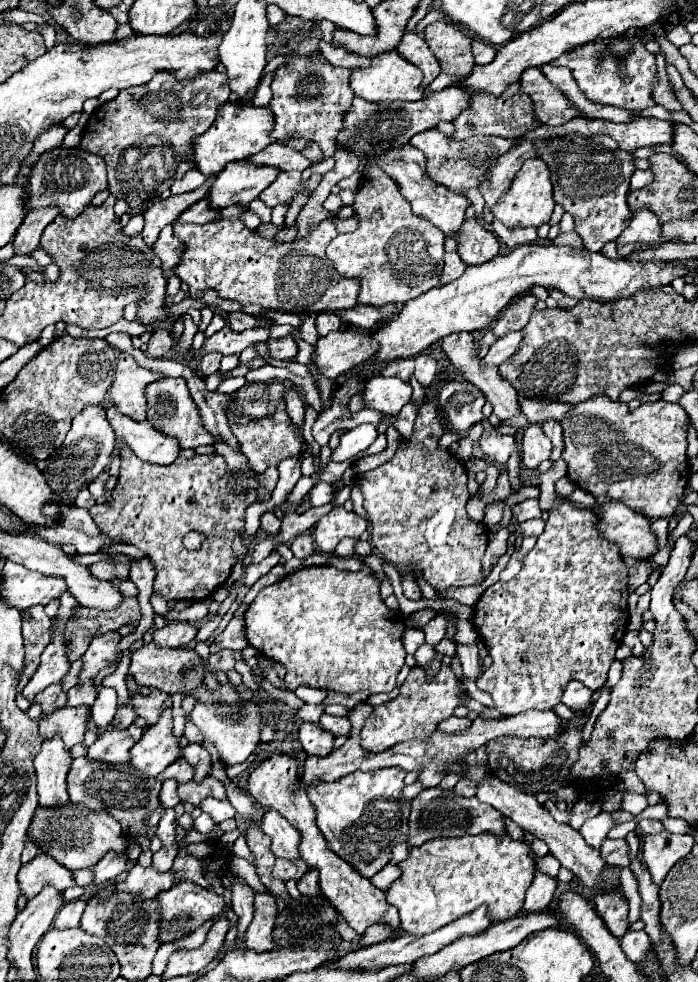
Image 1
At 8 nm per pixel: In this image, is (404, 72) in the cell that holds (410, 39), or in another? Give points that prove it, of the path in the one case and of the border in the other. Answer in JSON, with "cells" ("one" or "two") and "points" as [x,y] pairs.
{"cells":"two","points":[[397,49],[397,52],[404,56],[405,60],[417,66],[424,74],[421,84],[422,89],[424,89]]}

